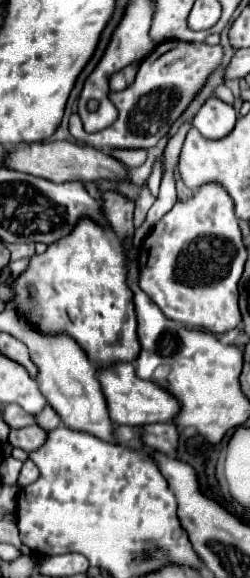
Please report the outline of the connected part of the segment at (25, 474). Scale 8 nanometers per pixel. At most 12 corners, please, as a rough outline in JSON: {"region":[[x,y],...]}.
{"region":[[28,459],[22,465],[18,487],[30,485],[38,477],[38,467]]}

